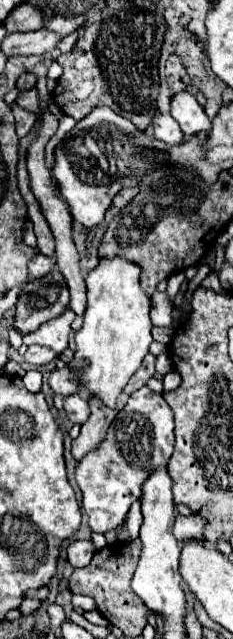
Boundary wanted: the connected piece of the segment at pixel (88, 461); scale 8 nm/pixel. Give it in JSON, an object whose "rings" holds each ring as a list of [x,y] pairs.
{"rings":[[[143,386],[129,396],[125,408],[111,424],[103,446],[99,446],[95,452],[89,452],[77,464],[75,480],[83,492],[83,508],[89,516],[89,526],[93,532],[105,534],[125,520],[131,504],[141,496],[139,484],[149,476],[149,472],[171,458],[173,428],[173,412],[165,404],[163,394]]]}

